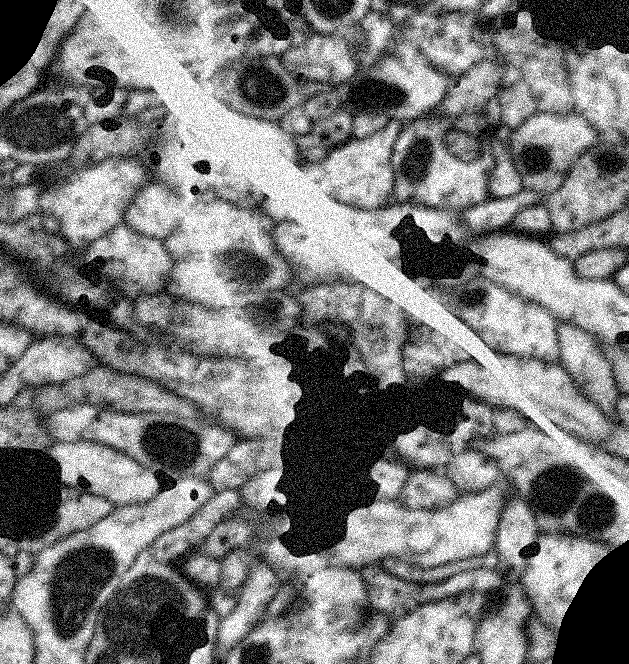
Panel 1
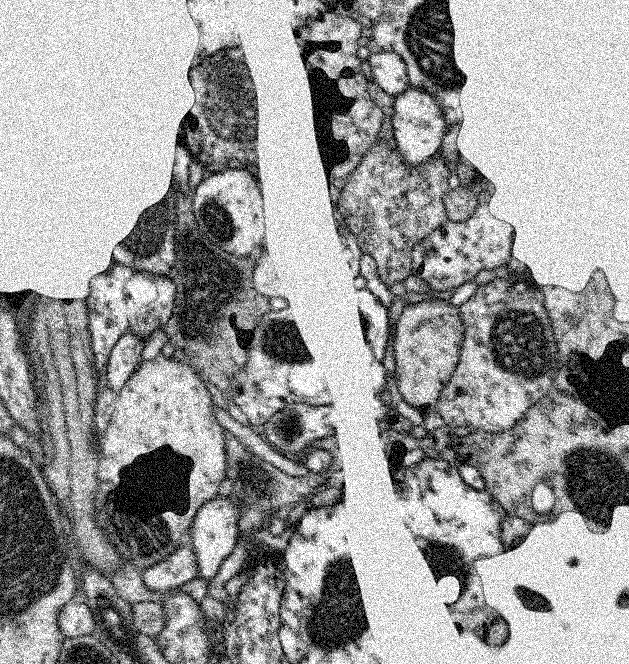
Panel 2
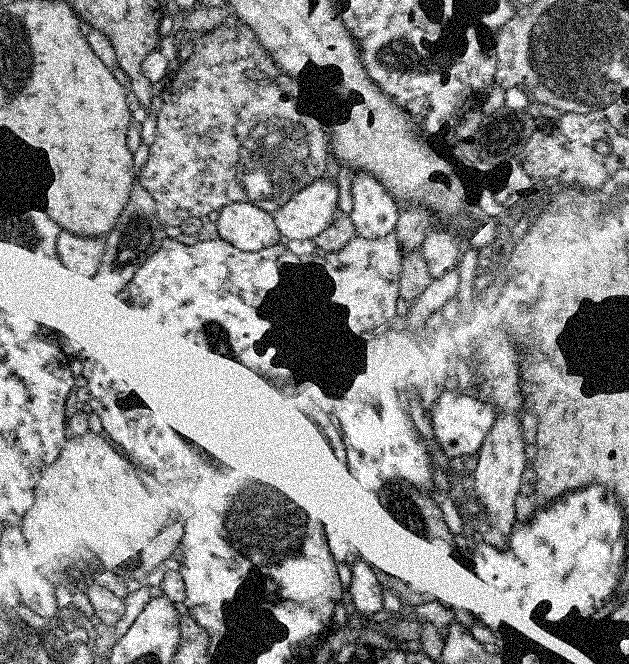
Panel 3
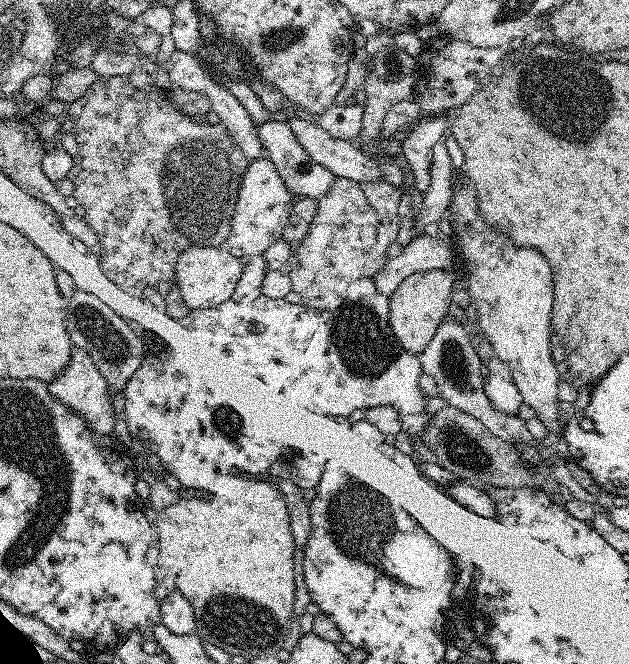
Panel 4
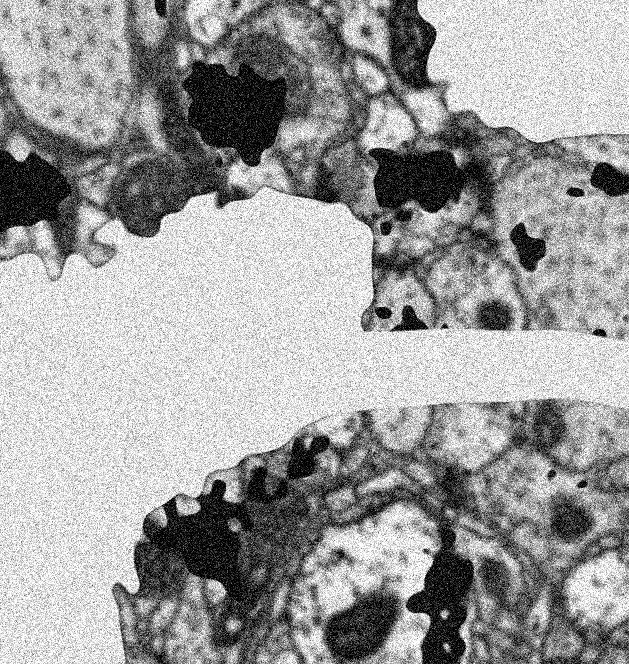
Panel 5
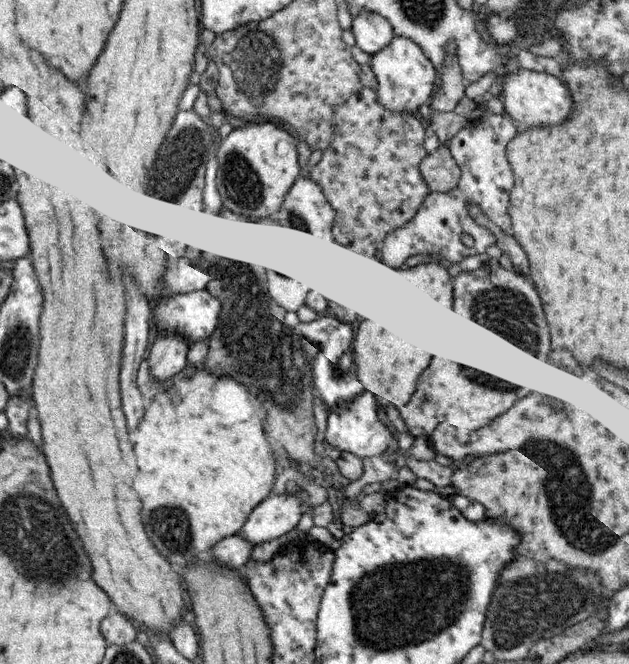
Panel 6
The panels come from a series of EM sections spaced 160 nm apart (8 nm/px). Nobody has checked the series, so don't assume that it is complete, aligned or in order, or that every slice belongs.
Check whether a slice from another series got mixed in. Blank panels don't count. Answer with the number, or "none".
1

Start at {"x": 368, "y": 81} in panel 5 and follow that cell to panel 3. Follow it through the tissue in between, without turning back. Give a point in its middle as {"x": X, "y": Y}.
{"x": 375, "y": 214}

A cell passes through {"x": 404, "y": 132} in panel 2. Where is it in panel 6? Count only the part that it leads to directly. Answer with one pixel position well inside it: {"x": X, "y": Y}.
{"x": 405, "y": 75}

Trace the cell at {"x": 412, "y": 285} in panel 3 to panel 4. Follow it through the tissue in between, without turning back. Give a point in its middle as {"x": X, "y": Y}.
{"x": 385, "y": 197}

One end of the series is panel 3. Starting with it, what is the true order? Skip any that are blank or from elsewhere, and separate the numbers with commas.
3, 4, 5, 2, 6

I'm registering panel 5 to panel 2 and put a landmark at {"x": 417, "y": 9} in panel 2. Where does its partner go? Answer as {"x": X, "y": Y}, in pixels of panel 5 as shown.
{"x": 399, "y": 0}

